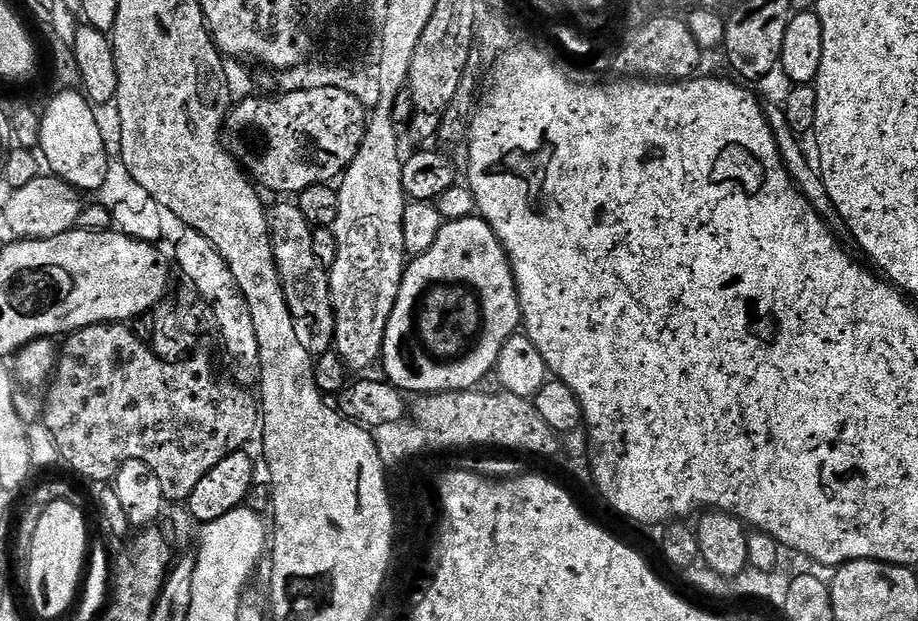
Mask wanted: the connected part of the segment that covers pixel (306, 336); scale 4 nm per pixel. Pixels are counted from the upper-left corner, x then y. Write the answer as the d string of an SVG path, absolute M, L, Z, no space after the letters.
M299 203L280 204L276 209L271 209L270 231L280 281L284 284L290 314L294 318L294 331L297 332L302 347L313 358L333 351L336 343L336 319L332 309L332 291L328 285L329 273L316 257L316 244L312 241L314 229L302 214Z

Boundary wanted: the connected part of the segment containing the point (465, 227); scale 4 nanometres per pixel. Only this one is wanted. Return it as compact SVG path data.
M479 215L467 216L461 220L445 222L438 238L426 254L415 257L405 267L402 286L398 290L398 298L394 302L394 310L390 314L390 322L384 335L384 351L382 353L383 375L387 383L393 384L405 394L431 394L434 392L467 392L472 389L474 382L480 381L485 374L495 369L498 354L502 354L502 346L506 346L506 338L517 335L521 327L520 296L516 292L516 275L512 273L512 263L508 261L502 242L494 234L494 230Z

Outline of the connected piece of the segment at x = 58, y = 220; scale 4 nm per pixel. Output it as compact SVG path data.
M55 174L36 176L34 182L26 182L26 186L15 189L11 195L4 204L4 220L13 232L13 237L21 240L58 238L58 234L73 231L79 225L80 215L86 207L85 201L80 201L80 189Z

